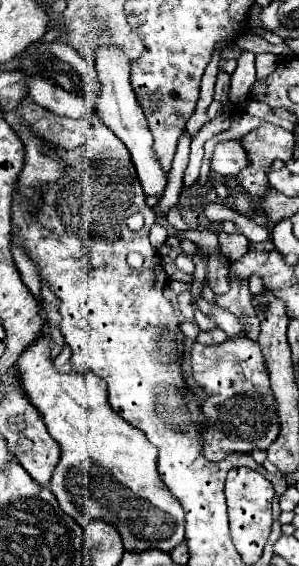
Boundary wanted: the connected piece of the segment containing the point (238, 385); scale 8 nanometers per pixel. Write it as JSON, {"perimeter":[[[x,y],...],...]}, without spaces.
{"perimeter":[[[243,335],[215,347],[195,343],[191,349],[191,367],[195,381],[207,393],[203,401],[203,413],[207,417],[203,455],[209,461],[221,461],[229,453],[267,449],[277,439],[279,417],[275,415],[275,397],[257,343]]]}

